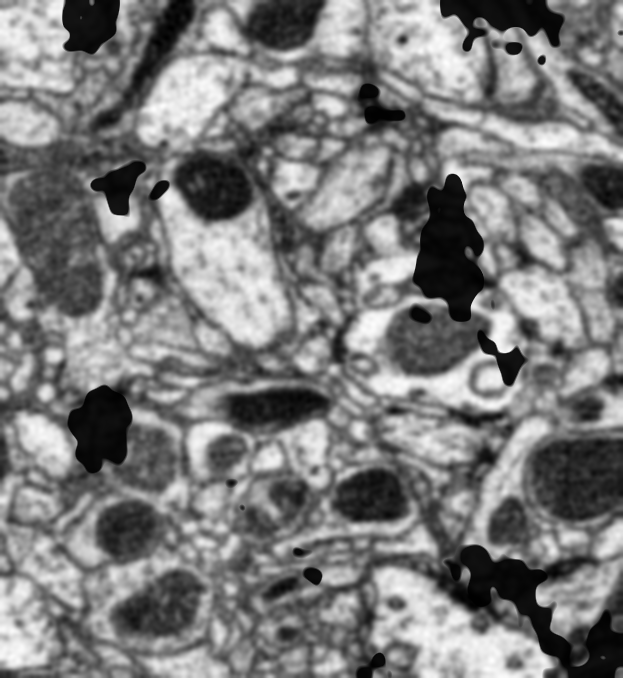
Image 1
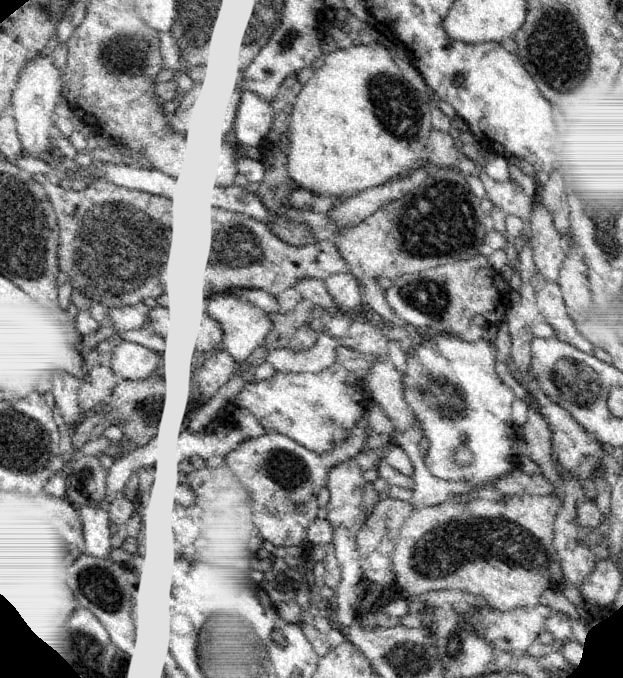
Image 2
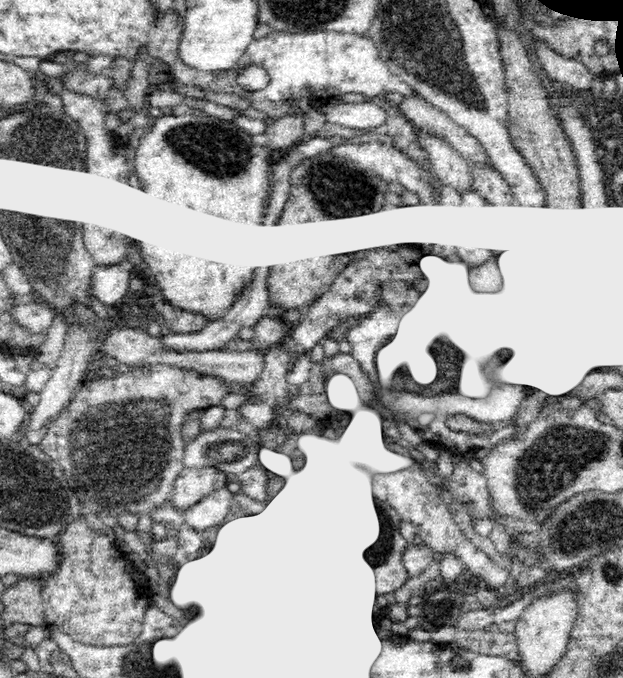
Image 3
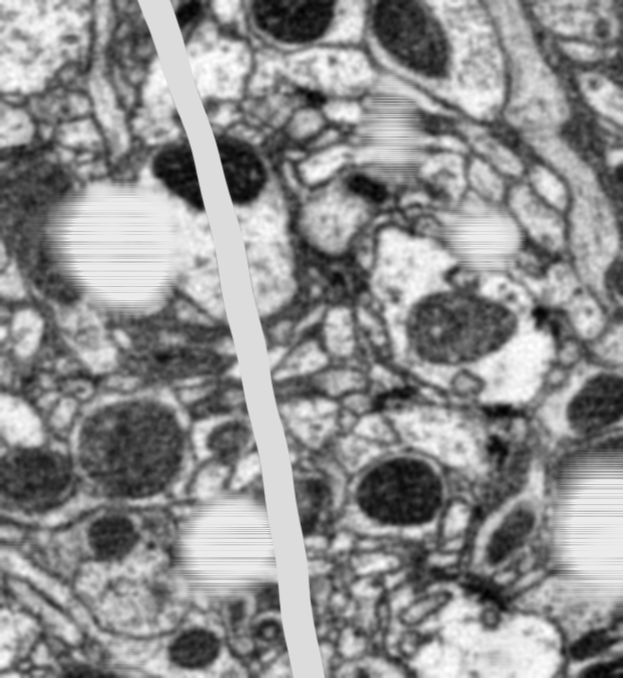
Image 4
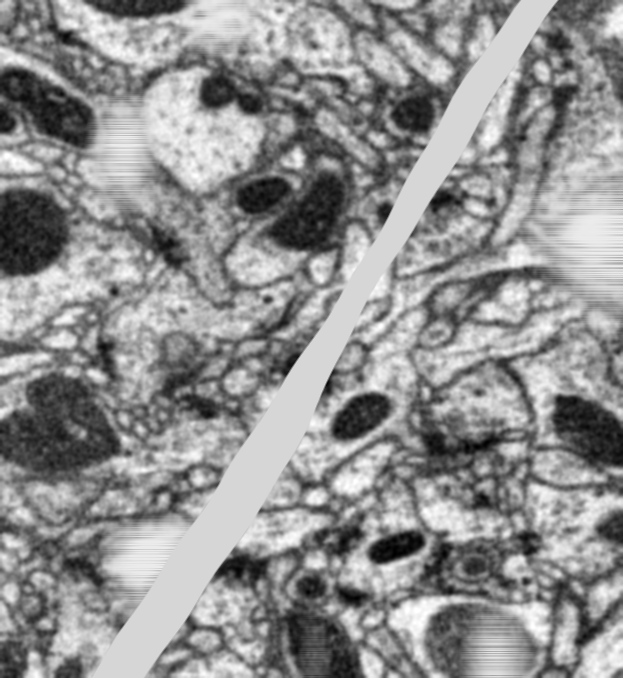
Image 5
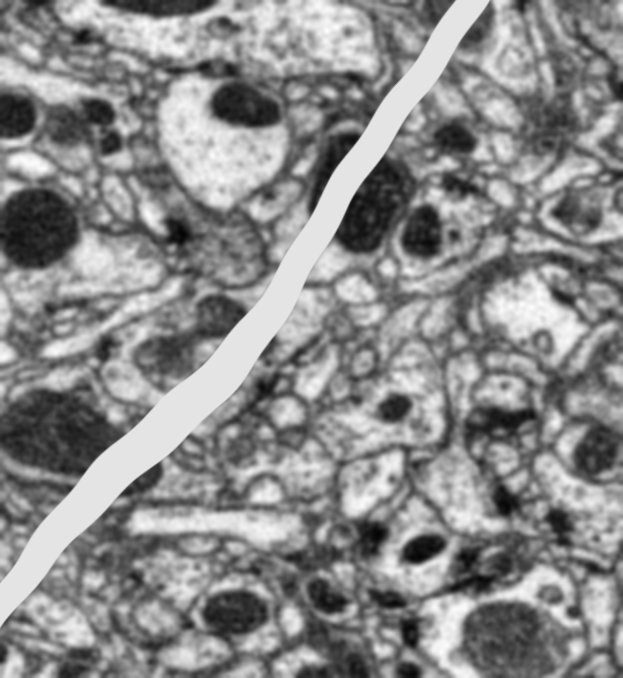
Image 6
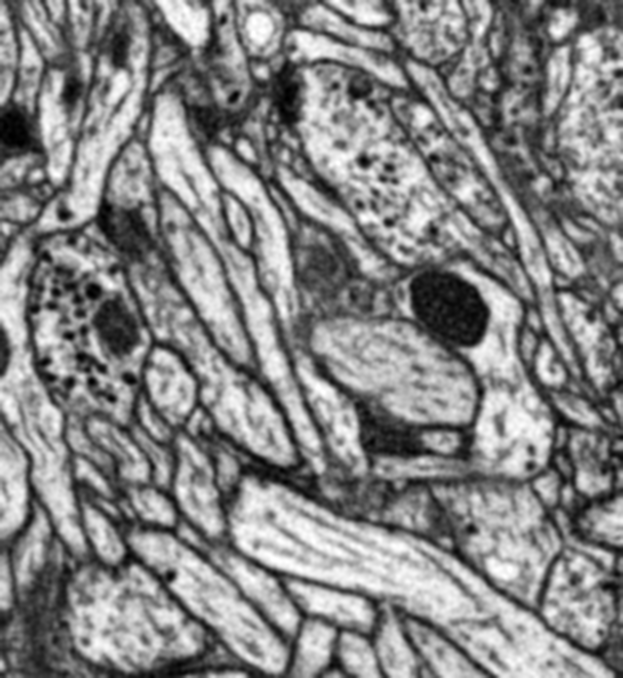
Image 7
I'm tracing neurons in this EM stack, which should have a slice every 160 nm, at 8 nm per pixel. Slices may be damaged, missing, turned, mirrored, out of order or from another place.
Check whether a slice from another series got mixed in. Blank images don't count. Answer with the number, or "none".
7

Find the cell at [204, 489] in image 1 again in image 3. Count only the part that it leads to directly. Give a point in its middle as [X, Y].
[192, 485]

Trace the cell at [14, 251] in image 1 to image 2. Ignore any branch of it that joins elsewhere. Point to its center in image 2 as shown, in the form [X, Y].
[155, 3]

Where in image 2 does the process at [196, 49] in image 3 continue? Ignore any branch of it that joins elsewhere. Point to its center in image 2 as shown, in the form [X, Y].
[486, 8]

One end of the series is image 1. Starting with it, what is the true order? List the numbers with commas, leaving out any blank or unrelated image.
1, 4, 3, 2, 6, 5

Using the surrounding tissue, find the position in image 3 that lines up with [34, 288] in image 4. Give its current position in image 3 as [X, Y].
[28, 301]

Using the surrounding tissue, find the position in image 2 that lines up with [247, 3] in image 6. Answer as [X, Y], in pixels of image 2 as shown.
[471, 26]

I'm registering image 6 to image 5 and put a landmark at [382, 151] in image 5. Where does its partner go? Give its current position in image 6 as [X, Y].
[422, 159]

